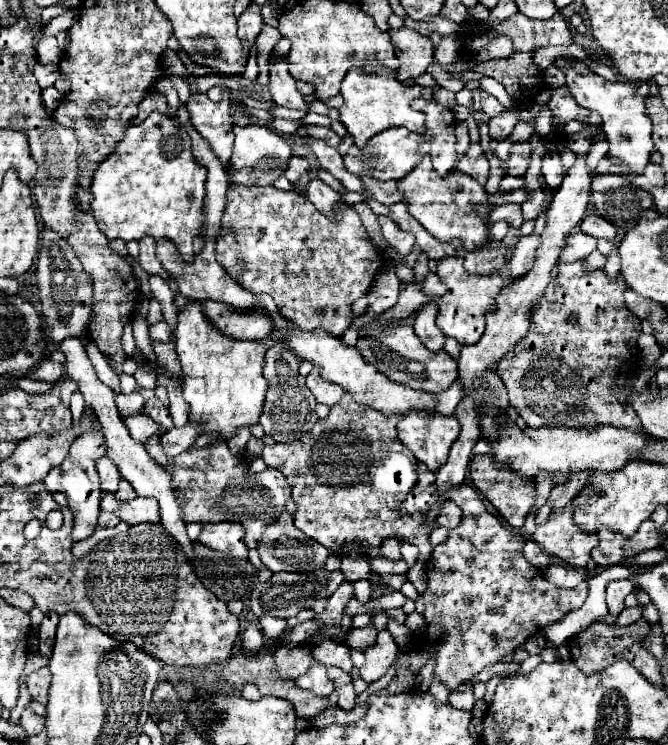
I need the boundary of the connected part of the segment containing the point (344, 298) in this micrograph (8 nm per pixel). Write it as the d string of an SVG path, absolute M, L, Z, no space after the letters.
M230 186L228 202L222 216L222 230L216 242L216 260L246 290L254 294L270 294L284 318L292 318L298 326L314 330L316 326L330 334L342 336L354 314L354 300L368 294L374 278L382 272L384 260L370 242L362 220L356 212L342 212L334 220L314 210L304 196L294 190L276 190L274 186Z

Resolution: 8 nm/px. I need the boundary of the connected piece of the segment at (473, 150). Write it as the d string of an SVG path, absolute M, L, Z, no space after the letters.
M470 144L470 148L462 156L462 160L458 162L456 170L466 174L466 176L472 176L474 180L478 180L484 186L486 180L488 180L488 158L486 158L482 146Z

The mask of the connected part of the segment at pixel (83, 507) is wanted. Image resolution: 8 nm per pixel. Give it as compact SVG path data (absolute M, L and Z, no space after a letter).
M92 420L92 430L82 432L70 446L68 456L64 458L64 462L56 468L52 468L48 472L48 476L44 478L44 486L50 492L62 492L68 496L68 508L74 514L74 530L72 530L72 542L84 540L88 536L94 534L96 530L96 520L100 514L100 500L102 500L102 490L100 490L100 480L98 480L98 472L96 472L96 460L102 458L106 454L104 448L104 436L100 434L98 422Z

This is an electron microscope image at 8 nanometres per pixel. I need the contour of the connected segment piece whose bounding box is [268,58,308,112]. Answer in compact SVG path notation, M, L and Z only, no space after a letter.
M284 58L270 60L270 84L268 84L268 88L270 88L272 100L278 106L308 112L308 104L304 102L304 96L296 90L296 82L290 76L288 62Z

